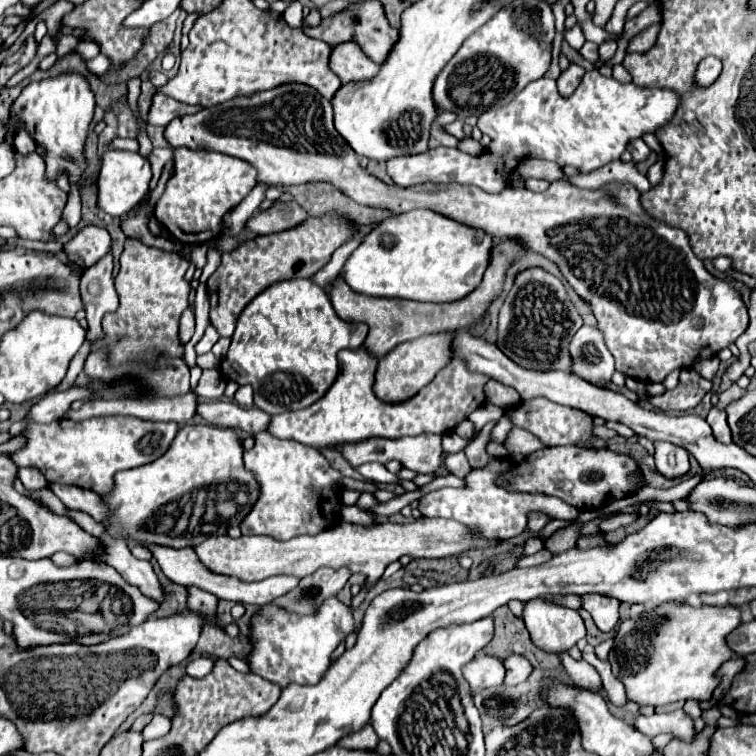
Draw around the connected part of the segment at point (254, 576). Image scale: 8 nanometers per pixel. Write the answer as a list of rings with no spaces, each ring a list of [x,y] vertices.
[[[417,519],[404,524],[387,521],[373,527],[339,523],[337,527],[325,529],[313,537],[297,535],[289,541],[279,541],[269,535],[243,535],[239,539],[233,539],[229,535],[213,535],[207,537],[201,545],[197,545],[195,553],[209,571],[219,575],[231,575],[245,583],[263,581],[273,575],[305,577],[321,567],[331,567],[331,569],[347,567],[351,573],[367,575],[367,584],[352,598],[351,606],[356,608],[364,601],[371,584],[383,575],[385,567],[397,561],[401,555],[427,557],[427,559],[449,557],[473,547],[489,547],[493,543],[495,541],[473,537],[467,527],[461,527],[461,523],[451,519]]]

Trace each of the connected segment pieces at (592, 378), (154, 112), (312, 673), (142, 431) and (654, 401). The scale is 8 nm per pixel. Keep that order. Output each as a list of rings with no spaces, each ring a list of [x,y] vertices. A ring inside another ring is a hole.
[[[583,325],[569,343],[571,353],[571,371],[589,381],[591,385],[605,387],[611,383],[615,369],[613,355],[607,351],[603,335],[597,327]]]
[[[155,93],[153,101],[151,101],[151,109],[147,113],[147,123],[149,125],[167,125],[171,119],[179,117],[179,115],[187,115],[187,113],[195,113],[201,107],[193,107],[193,105],[185,105],[181,101],[175,101],[173,97],[167,97],[163,93]]]
[[[327,599],[321,605],[317,615],[289,615],[287,611],[277,611],[277,607],[261,607],[253,617],[253,653],[249,657],[251,673],[287,687],[289,683],[297,685],[315,685],[323,679],[325,671],[331,665],[331,653],[339,643],[347,639],[349,633],[355,633],[355,619],[347,605],[341,601]]]
[[[93,417],[81,423],[59,419],[47,425],[31,423],[25,431],[27,445],[11,459],[21,467],[39,469],[49,483],[69,483],[91,489],[99,495],[109,493],[113,475],[121,469],[133,469],[161,457],[175,439],[179,425],[169,421],[147,421],[139,417]]]
[[[686,368],[681,371],[679,385],[675,389],[665,391],[659,397],[651,397],[649,403],[661,411],[689,411],[701,403],[711,387],[711,381],[703,379],[693,368]]]

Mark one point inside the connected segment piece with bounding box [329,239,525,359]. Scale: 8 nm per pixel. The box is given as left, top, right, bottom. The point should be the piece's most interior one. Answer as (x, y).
(391, 321)

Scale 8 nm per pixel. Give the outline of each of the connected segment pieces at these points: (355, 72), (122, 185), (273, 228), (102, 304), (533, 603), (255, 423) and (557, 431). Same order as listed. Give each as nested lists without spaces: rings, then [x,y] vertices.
[[[353,41],[339,43],[331,49],[329,67],[343,83],[371,79],[377,73],[377,65],[371,59],[367,59],[361,47]]]
[[[109,149],[103,155],[103,165],[97,177],[97,205],[105,213],[113,217],[121,217],[129,213],[143,199],[143,195],[149,189],[149,181],[151,181],[151,165],[143,155]]]
[[[283,201],[283,203],[275,203],[267,211],[257,211],[247,221],[245,229],[253,235],[271,235],[295,227],[297,223],[305,221],[305,217],[307,217],[305,209],[299,207],[295,201]]]
[[[111,251],[103,255],[95,265],[87,267],[81,277],[81,297],[87,311],[91,341],[101,337],[101,319],[105,313],[117,309],[117,293],[113,287],[113,257]]]
[[[531,599],[523,609],[523,619],[533,645],[545,653],[567,653],[585,637],[585,623],[579,613],[555,603]]]
[[[199,401],[197,415],[209,425],[241,429],[247,433],[259,433],[261,427],[265,427],[265,423],[269,423],[271,419],[267,413],[263,413],[257,407],[243,409],[229,401],[207,401],[207,403]]]
[[[535,397],[535,399],[521,401],[519,405],[507,409],[505,417],[509,417],[509,421],[513,425],[533,433],[545,447],[587,443],[591,449],[607,449],[607,441],[593,433],[593,415],[589,415],[585,411],[579,411],[579,409],[573,409],[573,407],[553,403],[547,397]]]

